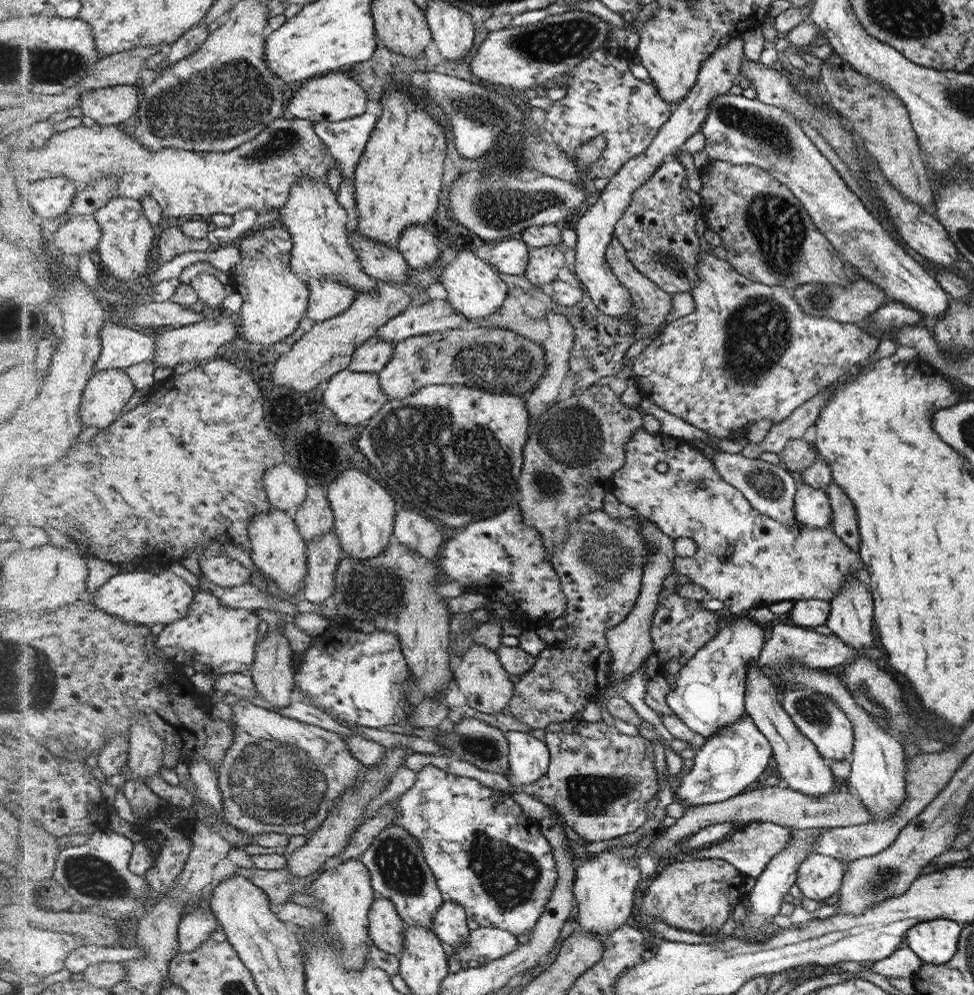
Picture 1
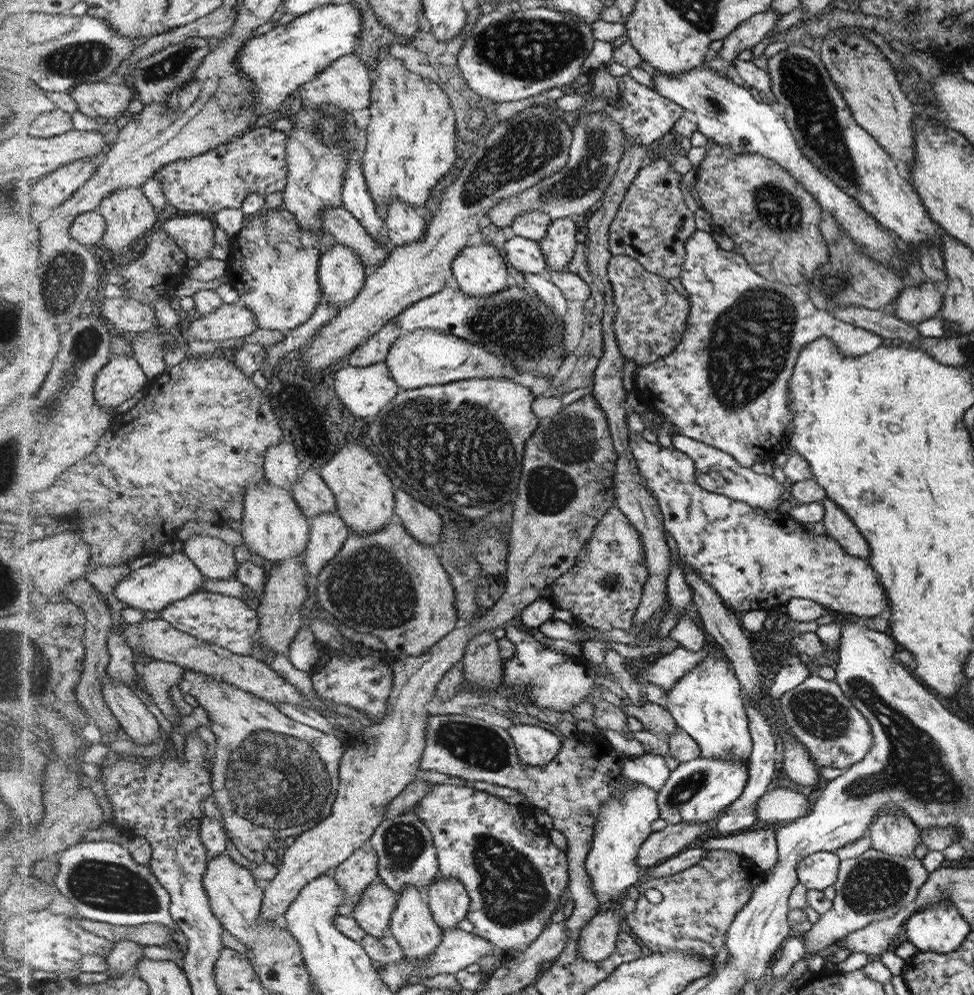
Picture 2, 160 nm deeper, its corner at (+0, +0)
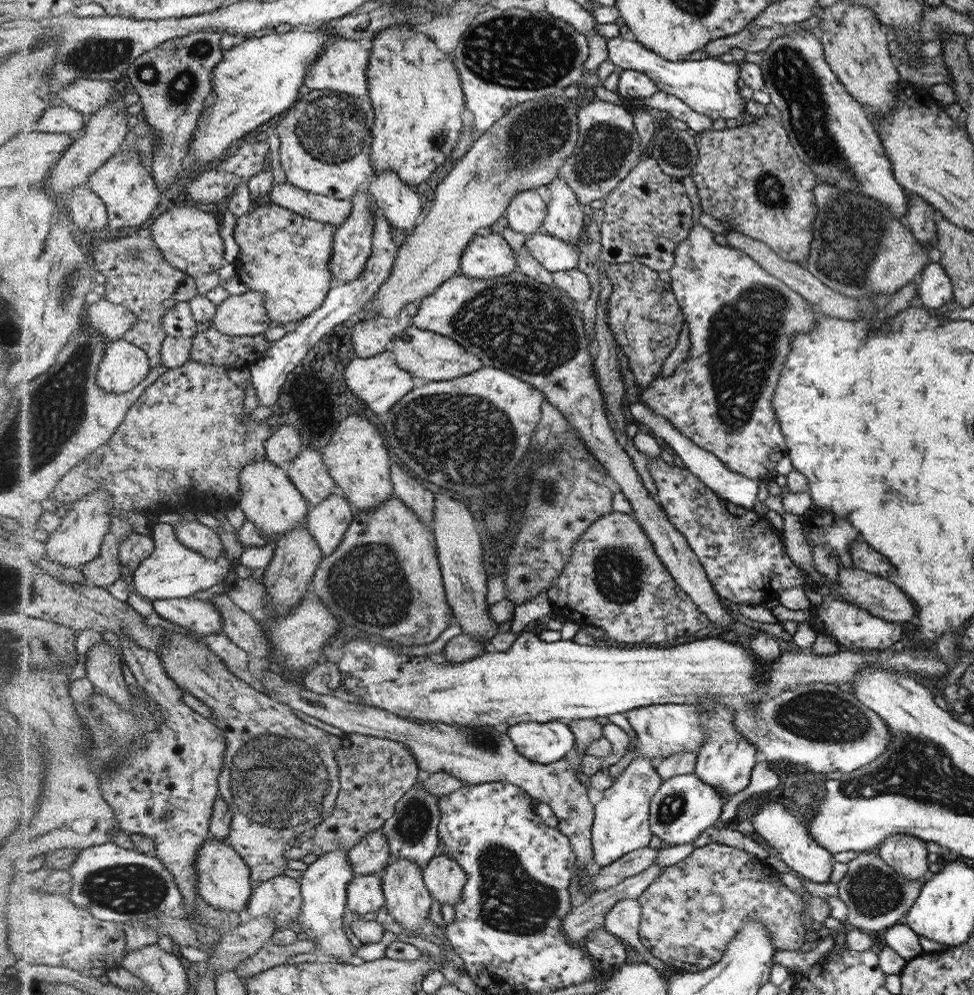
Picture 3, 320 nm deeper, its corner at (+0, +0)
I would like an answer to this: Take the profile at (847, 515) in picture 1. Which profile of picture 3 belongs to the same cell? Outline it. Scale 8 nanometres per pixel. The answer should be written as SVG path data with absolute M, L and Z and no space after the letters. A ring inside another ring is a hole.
M860 538L851 543L851 556L855 568L861 568L886 579L890 578L891 574L895 574L896 567L888 557L875 551Z

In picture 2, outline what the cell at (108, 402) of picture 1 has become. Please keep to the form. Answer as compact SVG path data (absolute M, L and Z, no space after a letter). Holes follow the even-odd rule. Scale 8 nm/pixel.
M122 354L112 357L96 382L98 406L106 408L108 412L114 412L118 406L149 387L150 383L147 373L135 356Z

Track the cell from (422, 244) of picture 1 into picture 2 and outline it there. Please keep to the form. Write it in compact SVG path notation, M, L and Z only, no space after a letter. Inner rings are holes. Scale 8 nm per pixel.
M396 197L383 211L388 236L395 246L420 240L426 230L426 222L416 209L400 197Z

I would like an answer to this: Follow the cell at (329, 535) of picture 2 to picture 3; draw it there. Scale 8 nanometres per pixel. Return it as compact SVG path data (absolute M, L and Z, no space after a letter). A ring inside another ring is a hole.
M339 491L328 495L308 513L307 527L321 548L322 557L330 557L338 548L354 513L349 500Z

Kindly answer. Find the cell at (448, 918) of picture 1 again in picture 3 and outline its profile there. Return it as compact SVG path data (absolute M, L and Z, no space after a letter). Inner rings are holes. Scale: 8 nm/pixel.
M438 854L435 859L423 868L423 880L431 897L444 906L460 904L464 894L464 886L467 884L467 874L456 860Z

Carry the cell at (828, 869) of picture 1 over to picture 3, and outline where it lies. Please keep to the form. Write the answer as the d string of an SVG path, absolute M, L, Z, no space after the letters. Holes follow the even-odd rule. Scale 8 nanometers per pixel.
M770 800L762 804L758 812L750 817L749 821L754 831L776 851L778 858L794 872L797 872L799 877L804 877L813 883L829 882L835 864L833 854L816 843L808 834L806 825L802 824L796 816L788 813L783 805Z

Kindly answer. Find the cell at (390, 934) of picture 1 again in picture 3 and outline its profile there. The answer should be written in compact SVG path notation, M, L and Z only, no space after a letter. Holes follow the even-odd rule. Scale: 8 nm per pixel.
M376 875L354 876L347 887L347 911L373 917L384 904L380 878Z

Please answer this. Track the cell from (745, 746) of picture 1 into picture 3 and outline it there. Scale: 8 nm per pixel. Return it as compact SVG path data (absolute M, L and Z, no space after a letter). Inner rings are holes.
M694 773L669 778L651 800L652 833L664 841L663 846L694 843L702 832L720 821L722 806L727 801L727 796L719 794L711 784L704 784Z

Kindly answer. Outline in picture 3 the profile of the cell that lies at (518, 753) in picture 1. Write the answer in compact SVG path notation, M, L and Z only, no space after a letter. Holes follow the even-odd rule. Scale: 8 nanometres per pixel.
M566 721L522 722L510 726L507 735L522 756L540 764L550 764L566 756L575 746L575 736Z

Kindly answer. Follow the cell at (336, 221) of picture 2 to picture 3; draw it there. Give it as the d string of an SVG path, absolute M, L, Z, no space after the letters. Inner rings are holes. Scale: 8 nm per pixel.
M288 181L273 183L269 199L272 203L296 211L300 216L333 224L337 229L353 207L351 200L340 200L323 194L306 192Z

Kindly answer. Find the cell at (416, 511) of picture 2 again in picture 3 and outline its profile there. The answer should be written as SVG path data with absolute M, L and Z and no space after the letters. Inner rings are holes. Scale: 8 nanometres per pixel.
M392 463L392 484L395 484L395 494L403 503L419 516L421 521L432 520L432 510L434 508L434 498L432 492L428 492L416 478L412 478L402 466Z

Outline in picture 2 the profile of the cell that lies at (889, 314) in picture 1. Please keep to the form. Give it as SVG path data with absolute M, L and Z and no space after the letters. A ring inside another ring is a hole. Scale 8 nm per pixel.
M926 280L926 282L917 287L904 288L902 292L898 294L896 310L892 314L906 322L921 323L925 320L931 319L938 310L941 310L943 303L942 289L942 285L930 280Z

